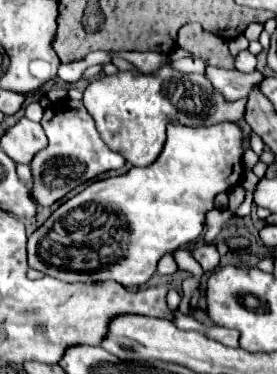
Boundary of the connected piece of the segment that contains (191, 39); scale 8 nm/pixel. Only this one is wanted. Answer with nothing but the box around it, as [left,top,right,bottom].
[178,24,234,68]

